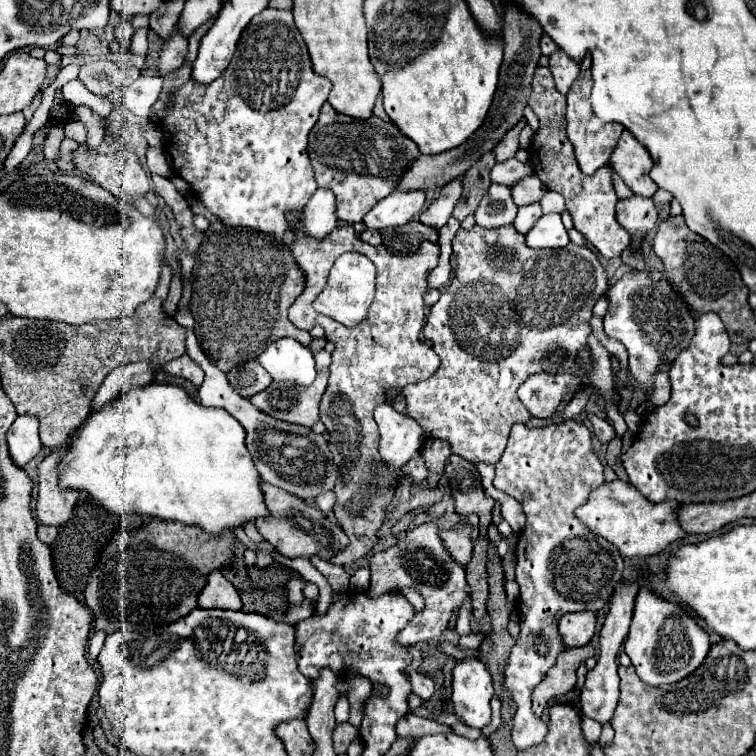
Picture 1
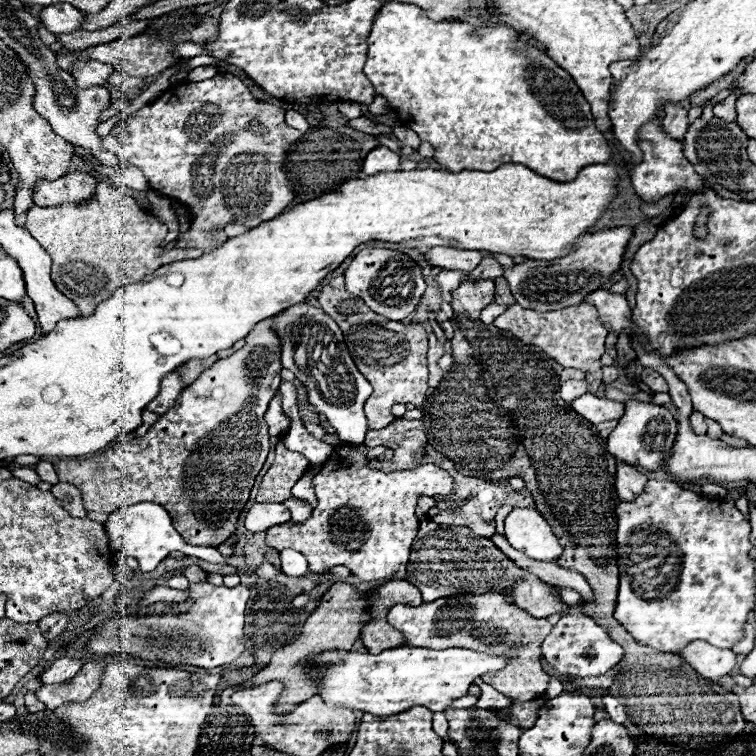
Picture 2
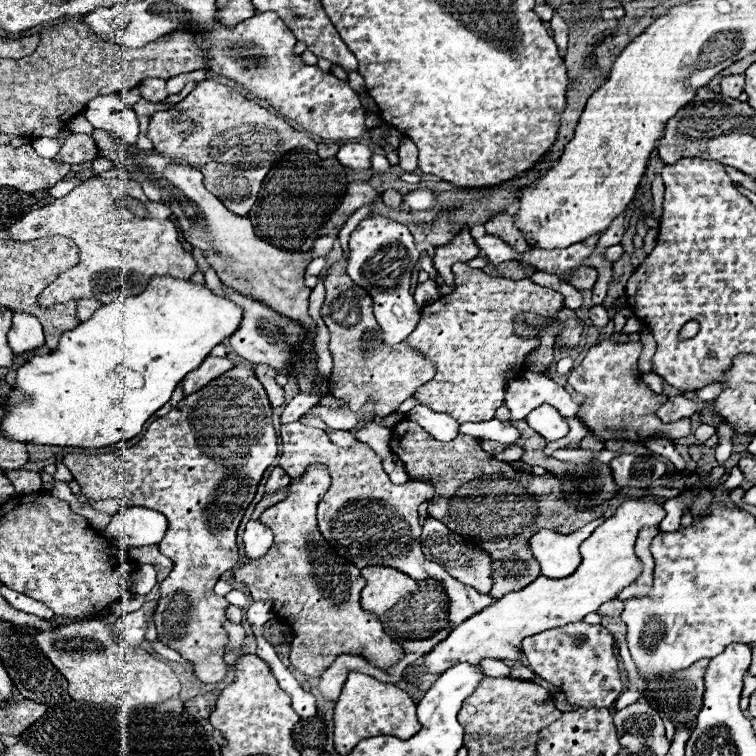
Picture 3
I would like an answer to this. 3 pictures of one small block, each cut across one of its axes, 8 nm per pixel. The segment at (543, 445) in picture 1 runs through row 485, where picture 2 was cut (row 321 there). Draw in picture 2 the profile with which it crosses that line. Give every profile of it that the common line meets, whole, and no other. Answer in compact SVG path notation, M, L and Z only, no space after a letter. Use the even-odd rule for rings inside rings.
M582 302L578 306L570 306L570 308L556 310L556 312L536 312L536 310L528 310L518 304L512 304L506 308L506 312L502 316L498 316L494 320L494 326L514 334L524 344L542 348L548 354L548 358L556 360L564 368L576 368L582 372L596 372L602 366L600 358L606 352L604 340L606 340L608 330L600 322L598 310L592 304Z

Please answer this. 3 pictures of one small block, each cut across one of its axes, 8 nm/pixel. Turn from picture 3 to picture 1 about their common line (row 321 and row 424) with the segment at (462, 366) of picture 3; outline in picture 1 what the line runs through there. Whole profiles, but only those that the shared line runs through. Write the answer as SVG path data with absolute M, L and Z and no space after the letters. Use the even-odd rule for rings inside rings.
M506 224L506 226L500 226L500 228L490 228L490 230L480 228L480 226L474 226L472 230L460 228L458 234L452 240L452 250L454 250L454 260L458 264L456 276L448 284L446 292L442 292L440 300L430 308L430 314L428 314L428 320L426 320L426 326L424 326L424 336L432 342L432 350L440 356L442 364L428 380L406 386L402 390L402 394L404 394L406 404L408 404L408 414L424 428L424 434L428 438L446 440L452 446L454 454L458 454L458 456L474 462L474 464L478 464L478 462L498 464L500 458L502 458L502 452L506 448L506 440L508 440L512 424L528 422L532 418L532 414L518 400L518 394L516 394L518 386L528 376L538 374L538 372L550 372L550 374L558 374L558 372L582 374L584 372L584 368L578 364L578 354L580 354L580 350L584 350L588 346L592 308L594 308L596 300L600 296L604 296L604 292L608 290L608 278L606 278L606 272L604 272L602 264L598 262L598 256L592 248L576 246L576 244L570 242L566 248L558 248L558 250L534 250L534 248L526 246L526 238L520 232L516 232L516 228L512 224Z

